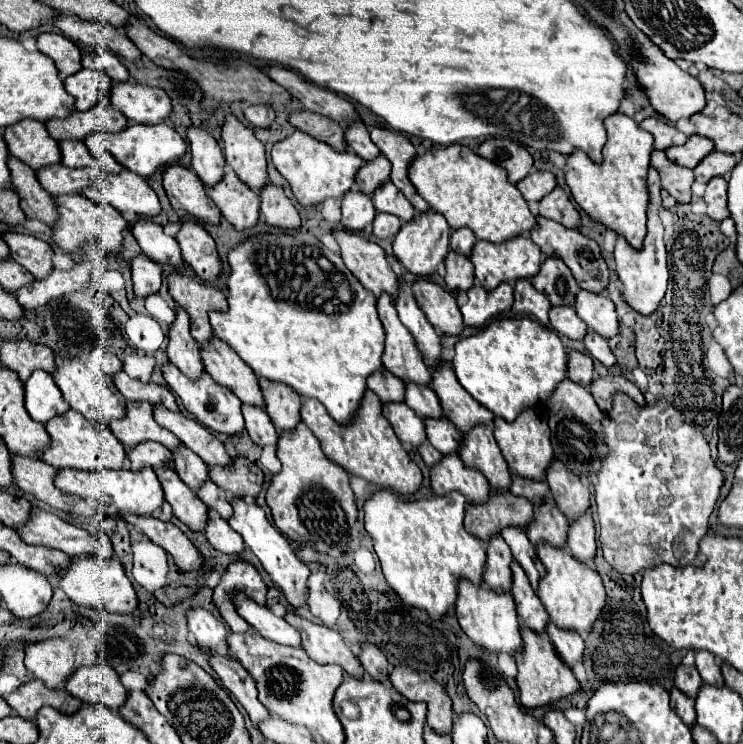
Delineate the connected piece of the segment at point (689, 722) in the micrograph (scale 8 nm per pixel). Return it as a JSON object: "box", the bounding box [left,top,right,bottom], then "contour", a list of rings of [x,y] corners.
{"box":[670,688,696,726],"contour":[[[672,688],[670,692],[672,696],[672,708],[674,712],[684,720],[686,726],[694,726],[696,724],[696,708],[694,708],[694,700],[688,696],[682,696],[682,692],[678,692],[676,688]]]}

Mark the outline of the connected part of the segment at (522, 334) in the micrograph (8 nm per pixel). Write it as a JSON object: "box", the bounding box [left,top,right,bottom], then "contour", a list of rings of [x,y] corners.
{"box":[452,318,568,422],"contour":[[[502,318],[456,344],[452,368],[460,384],[494,416],[514,422],[524,410],[546,404],[556,386],[566,380],[568,354],[550,328],[532,318]]]}

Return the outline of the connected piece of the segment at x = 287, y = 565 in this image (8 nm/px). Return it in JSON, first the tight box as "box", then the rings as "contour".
{"box":[228,498,310,608],"contour":[[[230,498],[230,504],[234,508],[234,514],[232,518],[228,520],[230,528],[236,530],[246,546],[256,554],[256,558],[262,562],[264,570],[268,572],[268,576],[272,578],[274,586],[280,588],[280,592],[286,596],[288,604],[292,608],[302,608],[308,604],[308,576],[310,576],[310,570],[308,566],[294,554],[294,550],[290,548],[290,542],[286,540],[286,536],[282,536],[278,532],[278,528],[274,528],[264,510],[256,504],[256,502],[246,502],[244,498]]]}

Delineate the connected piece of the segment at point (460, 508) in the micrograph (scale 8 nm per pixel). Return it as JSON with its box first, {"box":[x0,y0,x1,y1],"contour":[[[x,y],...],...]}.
{"box":[364,490,486,620],"contour":[[[380,490],[364,504],[364,526],[374,540],[374,550],[380,558],[382,572],[394,592],[402,598],[404,604],[420,608],[428,612],[432,620],[442,620],[450,608],[454,608],[458,598],[460,580],[468,580],[474,586],[484,582],[484,566],[486,566],[486,546],[480,540],[474,540],[464,530],[464,508],[466,498],[458,492],[446,496],[432,496],[420,500],[404,500],[396,492]]]}

